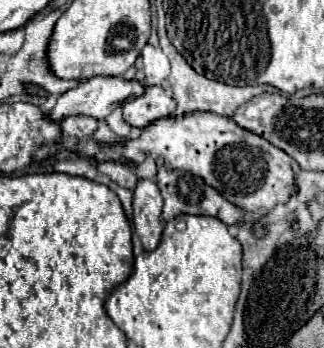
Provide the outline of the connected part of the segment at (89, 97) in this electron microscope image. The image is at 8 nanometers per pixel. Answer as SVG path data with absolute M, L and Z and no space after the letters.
M94 76L86 82L80 82L76 88L68 90L66 94L58 96L56 106L50 110L50 118L64 120L66 116L72 116L72 114L86 114L86 116L92 116L96 120L104 120L106 116L112 114L114 108L122 106L130 98L142 96L144 90L146 90L144 84L134 82L134 80L126 80L124 76Z

